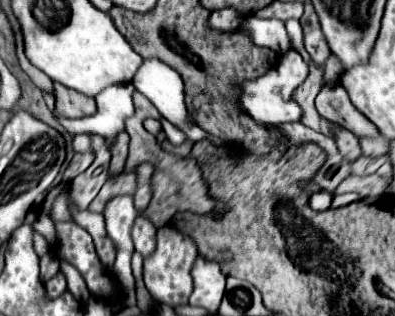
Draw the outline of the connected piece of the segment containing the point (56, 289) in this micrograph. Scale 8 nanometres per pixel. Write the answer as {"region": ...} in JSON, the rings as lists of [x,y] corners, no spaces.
{"region":[[[59,271],[53,279],[49,279],[47,283],[47,291],[49,291],[49,297],[55,297],[55,295],[61,295],[65,289],[67,289],[67,281],[65,281],[65,275]]]}

